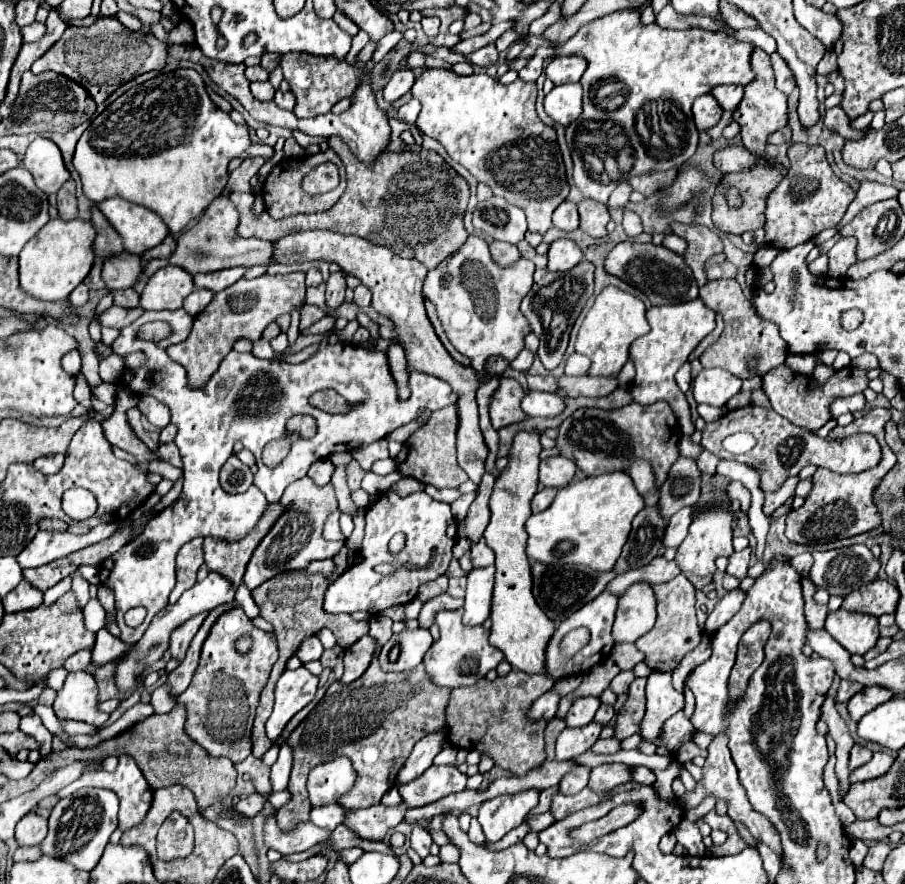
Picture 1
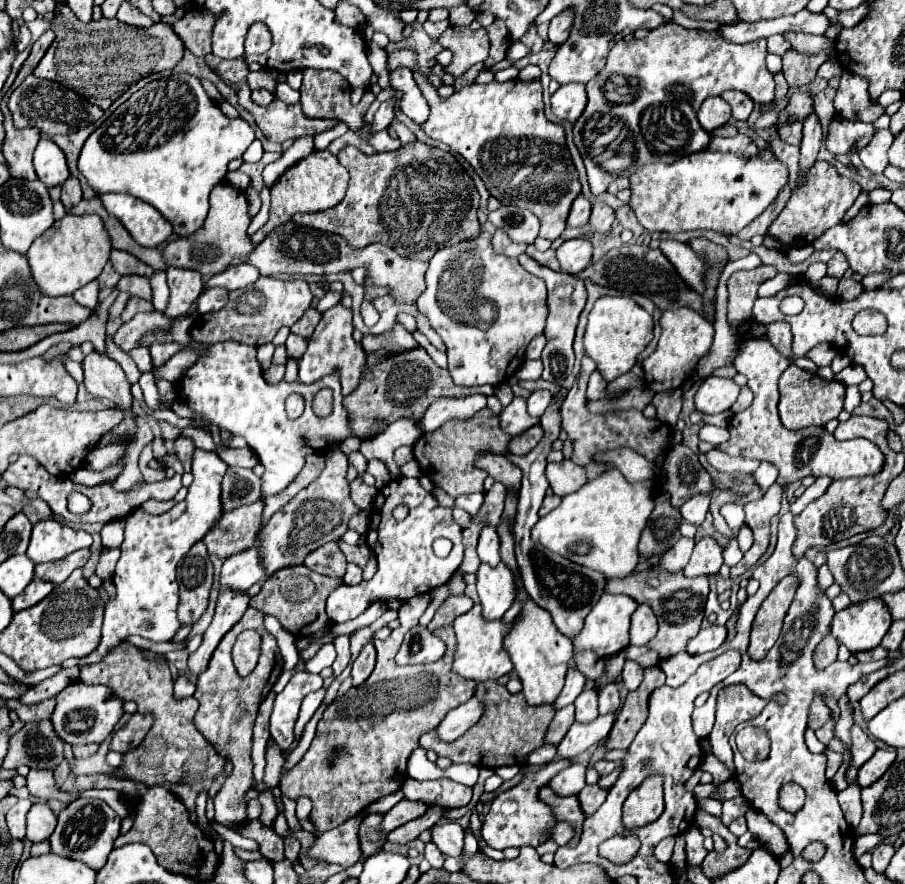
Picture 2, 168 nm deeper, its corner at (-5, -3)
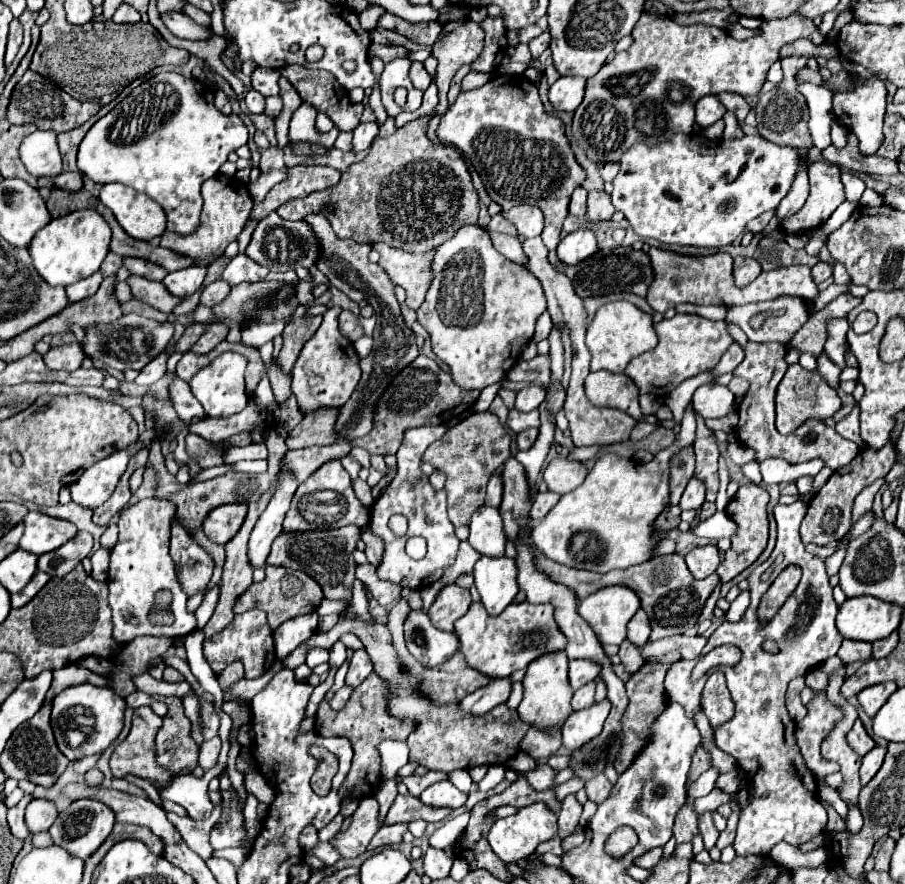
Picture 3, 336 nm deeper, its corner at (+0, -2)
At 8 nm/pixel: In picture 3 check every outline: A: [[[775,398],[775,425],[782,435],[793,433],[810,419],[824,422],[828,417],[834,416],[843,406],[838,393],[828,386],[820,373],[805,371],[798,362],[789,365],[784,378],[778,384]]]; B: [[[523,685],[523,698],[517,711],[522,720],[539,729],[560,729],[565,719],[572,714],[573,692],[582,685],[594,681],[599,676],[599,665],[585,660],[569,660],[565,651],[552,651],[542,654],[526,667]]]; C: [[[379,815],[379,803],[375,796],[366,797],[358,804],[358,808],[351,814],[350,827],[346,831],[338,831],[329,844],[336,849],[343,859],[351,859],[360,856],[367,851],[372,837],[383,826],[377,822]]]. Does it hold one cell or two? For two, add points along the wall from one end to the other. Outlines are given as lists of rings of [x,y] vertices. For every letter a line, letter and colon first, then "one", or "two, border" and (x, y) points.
A: one
B: two, border (569, 660), (568, 681), (569, 687), (573, 691)
C: one

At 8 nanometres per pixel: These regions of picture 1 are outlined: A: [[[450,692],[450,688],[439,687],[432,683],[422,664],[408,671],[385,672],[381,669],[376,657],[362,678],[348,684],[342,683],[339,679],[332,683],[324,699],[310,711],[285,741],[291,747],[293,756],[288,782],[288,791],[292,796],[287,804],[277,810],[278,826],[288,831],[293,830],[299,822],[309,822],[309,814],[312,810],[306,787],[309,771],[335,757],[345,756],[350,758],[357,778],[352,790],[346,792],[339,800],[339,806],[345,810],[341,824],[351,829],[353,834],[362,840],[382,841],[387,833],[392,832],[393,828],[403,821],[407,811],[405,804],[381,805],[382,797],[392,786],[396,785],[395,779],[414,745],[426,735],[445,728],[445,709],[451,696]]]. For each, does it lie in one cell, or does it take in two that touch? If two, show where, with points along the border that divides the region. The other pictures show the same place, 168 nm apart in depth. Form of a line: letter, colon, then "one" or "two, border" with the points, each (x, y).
A: two, border (380, 804), (373, 804), (367, 807), (346, 807), (344, 809)

